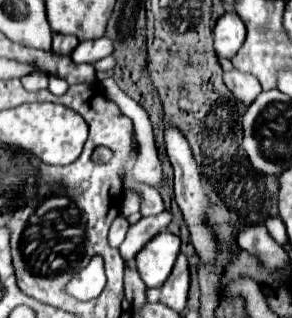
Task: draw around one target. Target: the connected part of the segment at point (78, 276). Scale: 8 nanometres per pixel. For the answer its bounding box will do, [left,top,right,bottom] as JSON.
[65,258,105,302]

